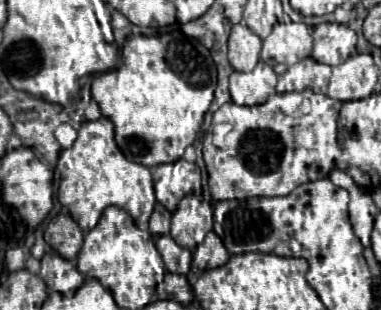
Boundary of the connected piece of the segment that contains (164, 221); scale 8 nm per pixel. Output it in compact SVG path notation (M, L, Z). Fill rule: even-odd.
M155 204L155 210L149 218L149 232L155 236L167 236L171 224L171 212L161 204Z

